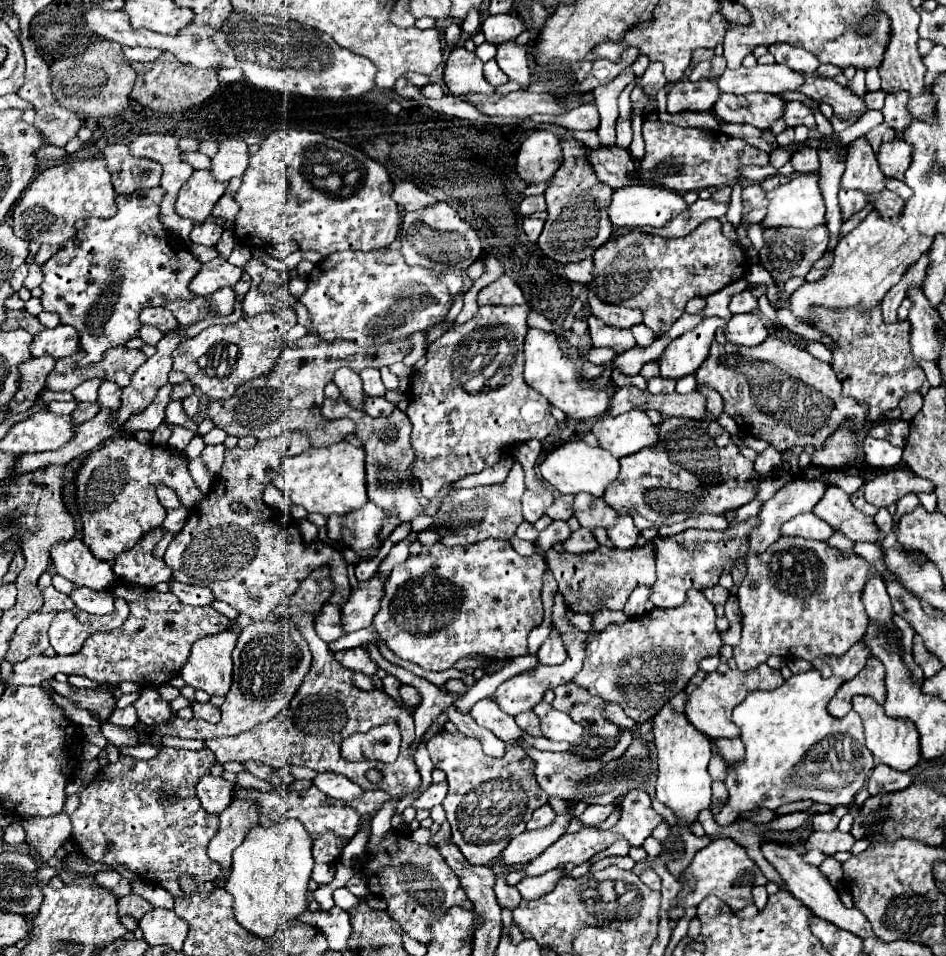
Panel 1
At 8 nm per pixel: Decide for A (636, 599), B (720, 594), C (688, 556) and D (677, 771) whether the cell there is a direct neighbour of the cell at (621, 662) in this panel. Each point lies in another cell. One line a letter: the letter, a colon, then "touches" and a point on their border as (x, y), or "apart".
A: touches (642, 614)
B: touches (707, 599)
C: touches (684, 599)
D: touches (666, 703)

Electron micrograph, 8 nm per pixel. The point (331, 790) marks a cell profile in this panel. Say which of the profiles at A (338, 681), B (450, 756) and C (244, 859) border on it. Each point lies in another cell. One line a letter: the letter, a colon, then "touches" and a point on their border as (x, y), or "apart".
A: touches (344, 776)
B: apart
C: apart

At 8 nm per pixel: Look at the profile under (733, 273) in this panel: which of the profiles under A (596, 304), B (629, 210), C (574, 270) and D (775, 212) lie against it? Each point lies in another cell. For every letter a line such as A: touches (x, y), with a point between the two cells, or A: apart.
A: touches (617, 305)
B: touches (629, 226)
C: touches (590, 271)
D: apart

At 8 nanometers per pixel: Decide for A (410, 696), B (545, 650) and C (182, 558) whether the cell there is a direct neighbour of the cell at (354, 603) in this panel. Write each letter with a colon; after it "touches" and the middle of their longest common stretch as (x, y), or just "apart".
A: apart
B: apart
C: touches (347, 598)

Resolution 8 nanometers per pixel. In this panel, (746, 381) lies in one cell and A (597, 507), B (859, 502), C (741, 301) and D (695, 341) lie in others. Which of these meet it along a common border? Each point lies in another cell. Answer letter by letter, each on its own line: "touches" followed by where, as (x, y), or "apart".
A: apart
B: apart
C: apart
D: touches (706, 357)

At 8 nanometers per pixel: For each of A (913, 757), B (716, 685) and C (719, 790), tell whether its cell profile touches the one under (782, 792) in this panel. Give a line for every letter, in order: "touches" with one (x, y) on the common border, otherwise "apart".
A: touches (865, 737)
B: touches (744, 699)
C: touches (727, 798)

